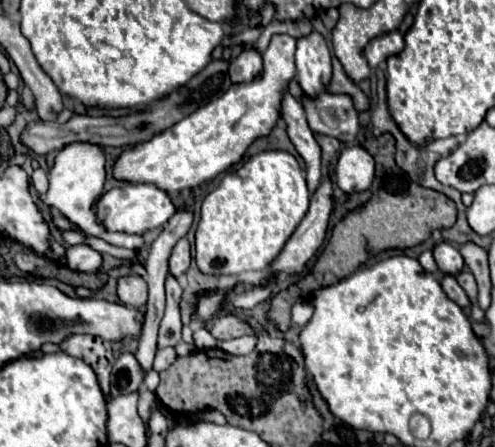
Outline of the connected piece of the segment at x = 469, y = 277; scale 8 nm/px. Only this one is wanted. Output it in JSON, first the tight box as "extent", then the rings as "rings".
{"extent":[455,271,477,303],"rings":[[[461,271],[455,279],[457,279],[457,283],[465,289],[467,297],[471,299],[471,303],[477,303],[477,283],[475,283],[473,273],[469,273],[469,271]]]}

